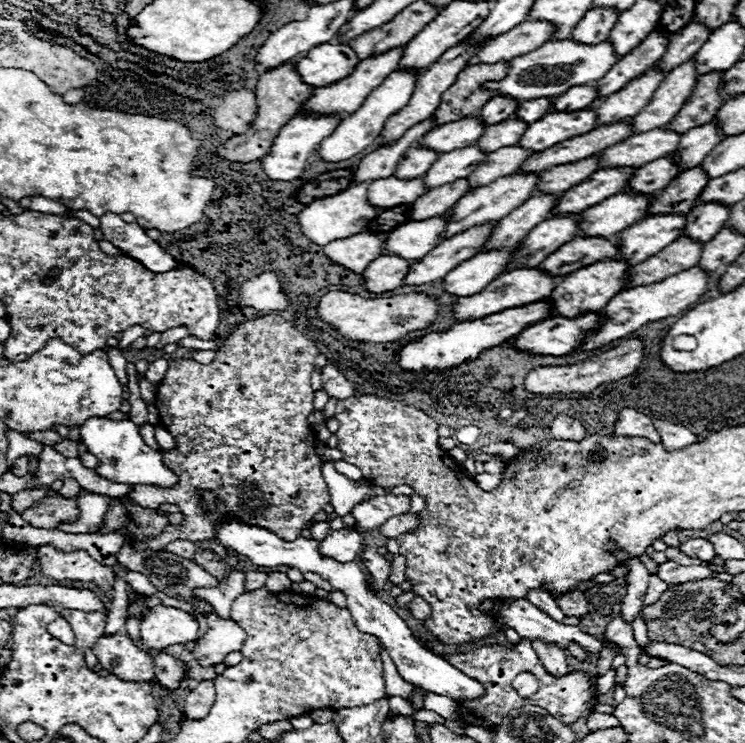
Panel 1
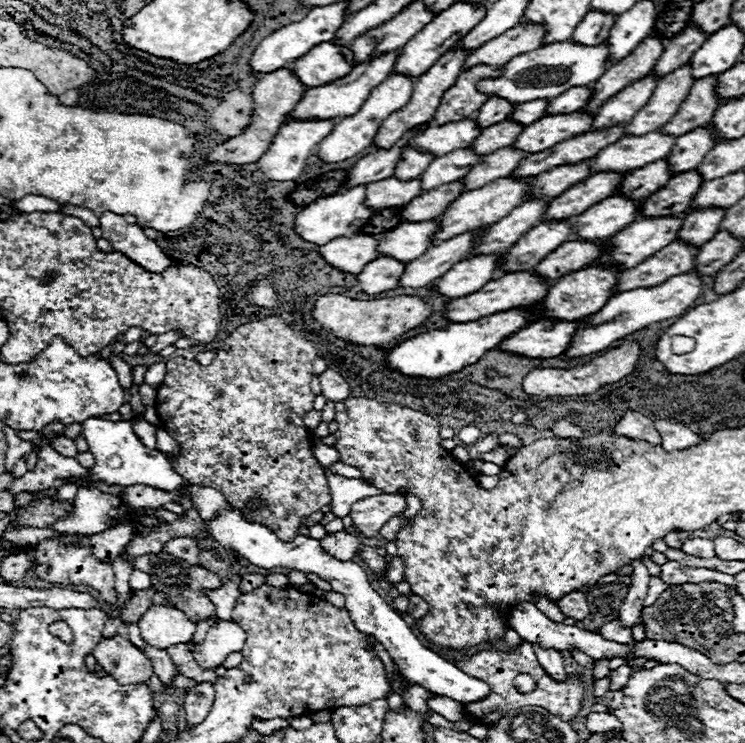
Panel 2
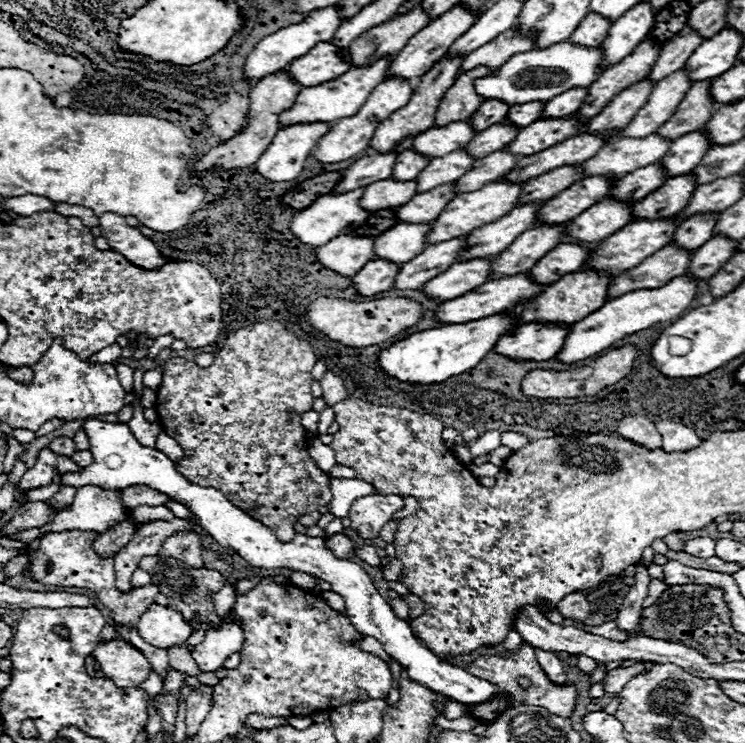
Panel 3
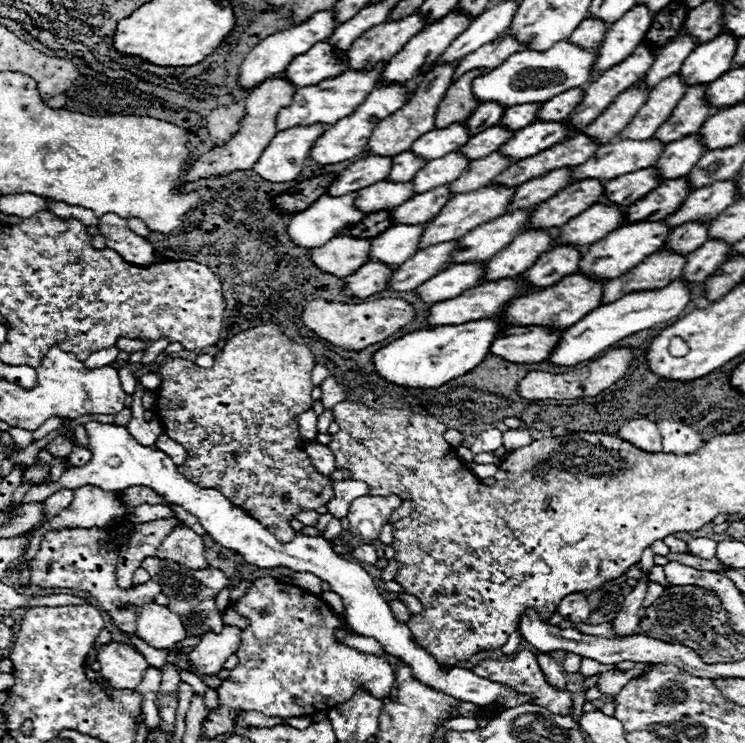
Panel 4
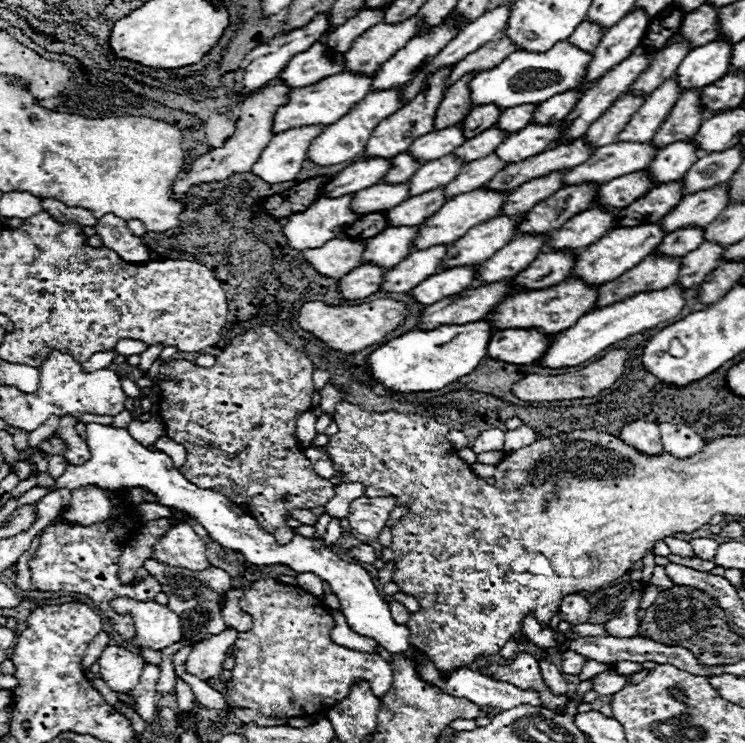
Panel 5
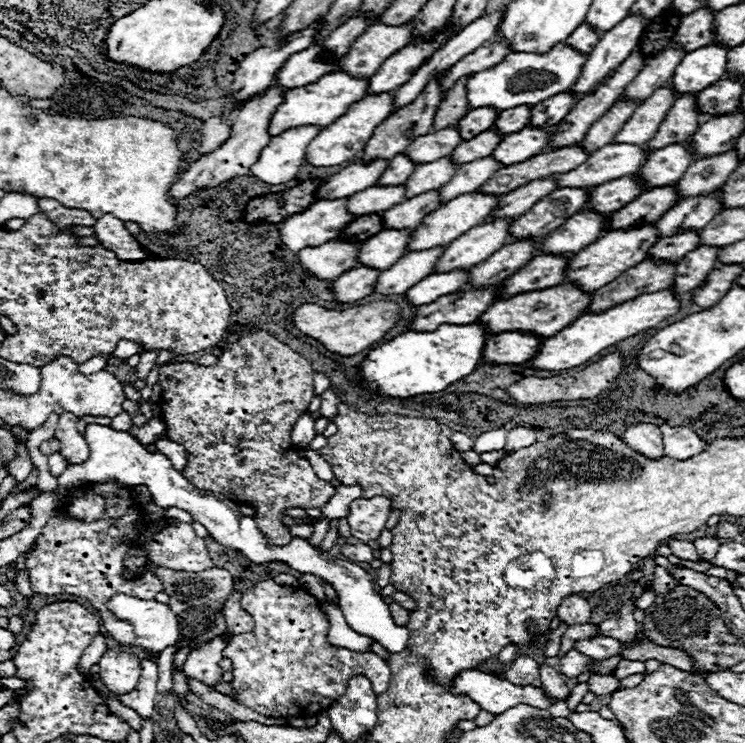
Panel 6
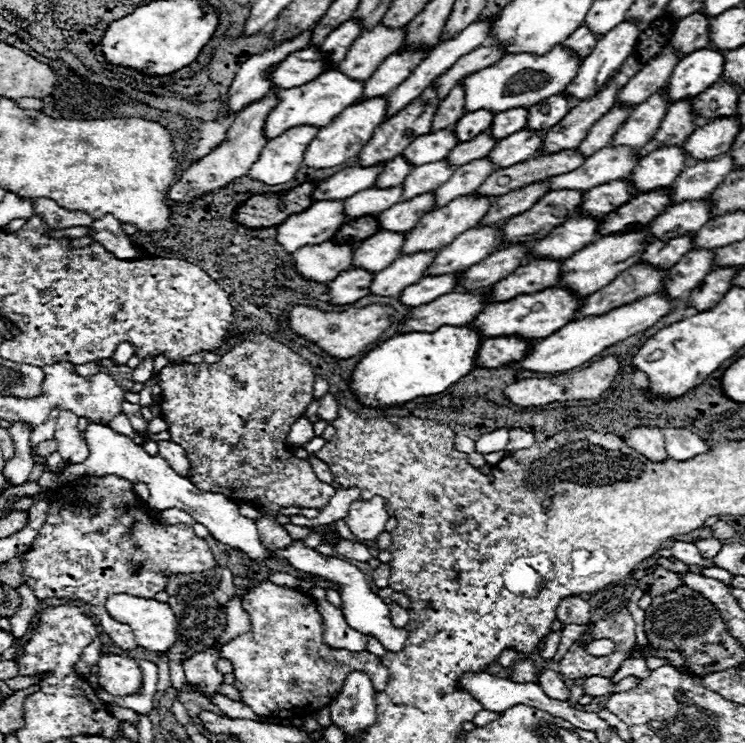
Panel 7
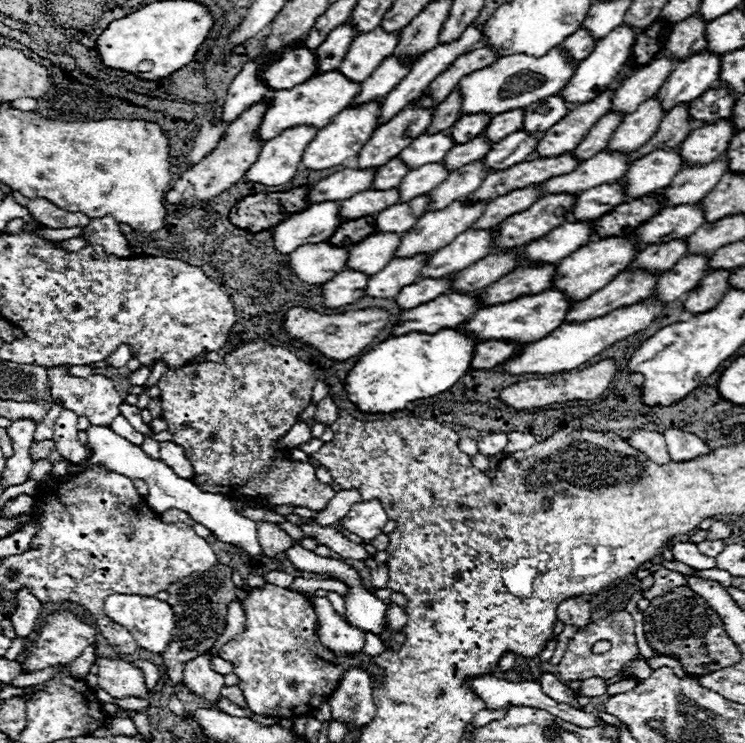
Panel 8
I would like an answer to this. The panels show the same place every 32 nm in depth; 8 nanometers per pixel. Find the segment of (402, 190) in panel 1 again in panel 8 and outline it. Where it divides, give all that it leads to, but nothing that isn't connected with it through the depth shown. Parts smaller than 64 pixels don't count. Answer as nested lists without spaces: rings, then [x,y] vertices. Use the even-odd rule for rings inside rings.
[[[366,190],[354,194],[350,200],[340,202],[340,218],[342,220],[358,220],[362,216],[374,216],[388,206],[398,202],[398,190]]]

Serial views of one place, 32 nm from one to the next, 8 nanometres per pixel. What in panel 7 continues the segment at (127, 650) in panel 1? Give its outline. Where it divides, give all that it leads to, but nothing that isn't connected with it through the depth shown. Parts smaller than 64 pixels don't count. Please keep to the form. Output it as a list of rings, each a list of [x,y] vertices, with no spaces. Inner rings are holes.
[[[102,656],[98,660],[98,684],[112,696],[128,696],[140,692],[142,672],[136,660],[126,656]]]

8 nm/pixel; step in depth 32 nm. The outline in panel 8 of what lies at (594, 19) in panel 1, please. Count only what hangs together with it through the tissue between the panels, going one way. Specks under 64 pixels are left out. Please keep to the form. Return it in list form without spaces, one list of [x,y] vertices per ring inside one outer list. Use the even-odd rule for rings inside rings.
[[[582,28],[582,30],[578,30],[578,34],[572,34],[570,38],[566,38],[566,42],[562,42],[560,50],[566,52],[566,56],[570,60],[580,62],[594,50],[594,46],[596,46],[594,38],[590,38],[590,34]]]

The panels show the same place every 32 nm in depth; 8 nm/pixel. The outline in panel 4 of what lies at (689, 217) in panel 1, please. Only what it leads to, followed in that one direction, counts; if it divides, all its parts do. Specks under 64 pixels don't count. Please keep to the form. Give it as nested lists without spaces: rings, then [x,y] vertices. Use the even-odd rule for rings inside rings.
[[[690,222],[690,226],[678,226],[668,238],[662,250],[672,250],[676,254],[688,254],[696,248],[700,248],[708,238],[706,238],[706,226],[698,226],[696,222]]]

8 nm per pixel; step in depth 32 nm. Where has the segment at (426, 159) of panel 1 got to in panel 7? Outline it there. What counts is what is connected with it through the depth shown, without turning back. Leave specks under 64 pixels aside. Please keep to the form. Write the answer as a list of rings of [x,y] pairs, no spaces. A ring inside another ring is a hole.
[[[402,156],[394,158],[394,162],[386,162],[384,170],[378,174],[376,178],[376,188],[394,188],[394,186],[400,186],[406,178],[406,174],[410,174],[410,164],[408,162],[402,162]]]

